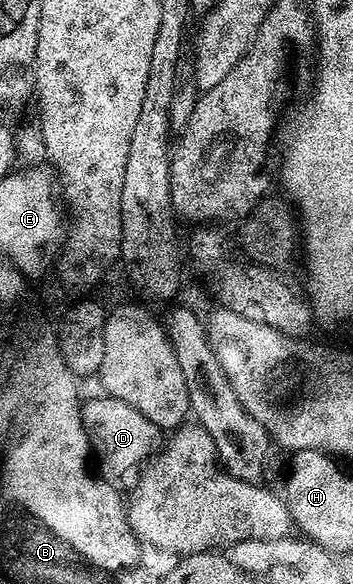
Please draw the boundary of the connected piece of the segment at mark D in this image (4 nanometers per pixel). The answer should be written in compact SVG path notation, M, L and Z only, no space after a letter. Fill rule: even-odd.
M100 395L81 405L82 421L98 471L107 484L129 491L139 479L143 464L153 455L161 441L161 431L137 409L108 395Z

